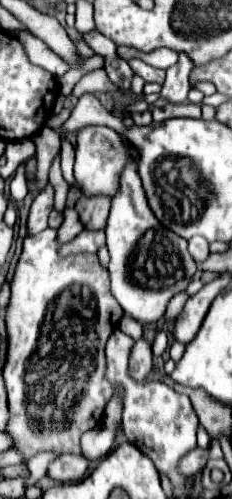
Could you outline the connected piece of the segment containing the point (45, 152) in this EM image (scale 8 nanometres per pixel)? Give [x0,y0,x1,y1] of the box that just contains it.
[31,127,61,189]

